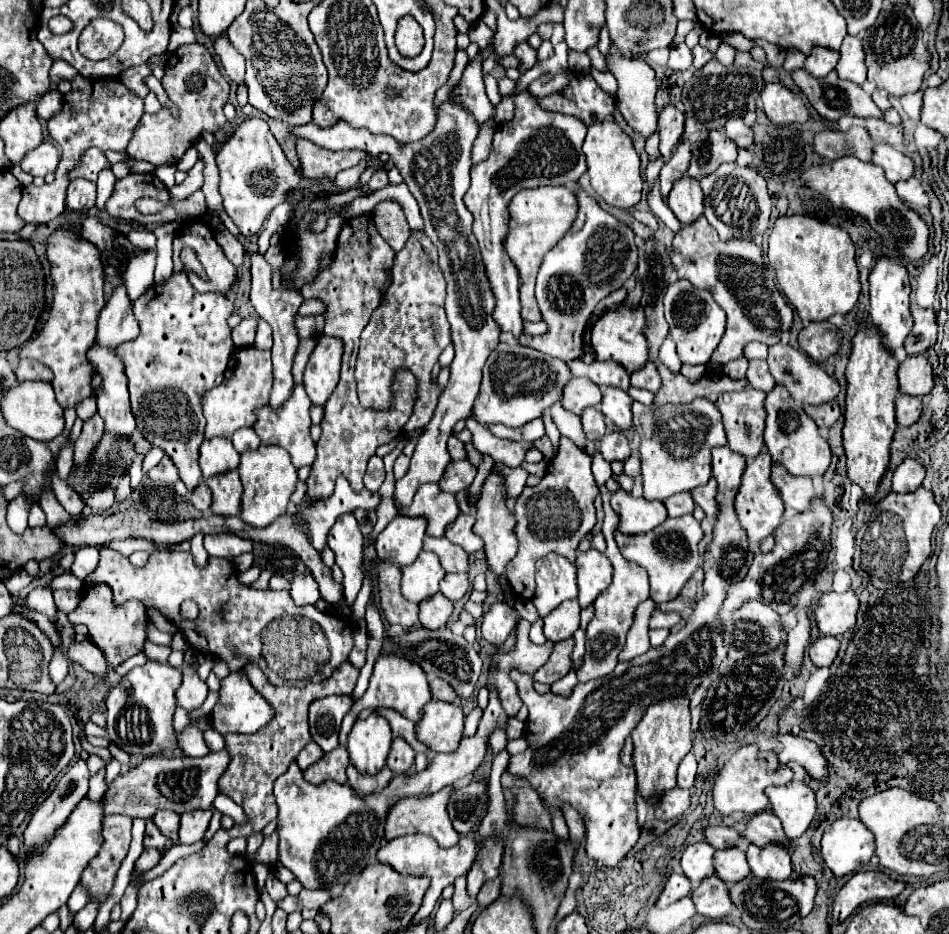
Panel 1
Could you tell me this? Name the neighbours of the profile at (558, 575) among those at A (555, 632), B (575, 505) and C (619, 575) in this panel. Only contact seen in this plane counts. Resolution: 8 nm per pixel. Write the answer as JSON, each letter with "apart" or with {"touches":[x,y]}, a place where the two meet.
{"A":{"touches":[558,605]},"B":{"touches":[543,557]},"C":"apart"}

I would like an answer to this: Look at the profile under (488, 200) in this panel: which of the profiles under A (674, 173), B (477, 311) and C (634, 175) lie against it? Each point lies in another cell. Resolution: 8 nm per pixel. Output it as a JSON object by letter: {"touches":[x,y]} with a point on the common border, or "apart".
{"A":"apart","B":{"touches":[480,251]},"C":{"touches":[583,151]}}

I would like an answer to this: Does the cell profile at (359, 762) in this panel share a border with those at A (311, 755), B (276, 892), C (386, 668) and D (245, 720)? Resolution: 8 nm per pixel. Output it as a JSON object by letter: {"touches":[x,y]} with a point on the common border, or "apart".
{"A":"apart","B":"apart","C":{"touches":[348,732]},"D":"apart"}

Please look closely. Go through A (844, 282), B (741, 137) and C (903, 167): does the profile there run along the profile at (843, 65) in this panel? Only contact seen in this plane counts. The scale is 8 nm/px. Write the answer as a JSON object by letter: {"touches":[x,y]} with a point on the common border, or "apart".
{"A":"apart","B":"apart","C":"apart"}

